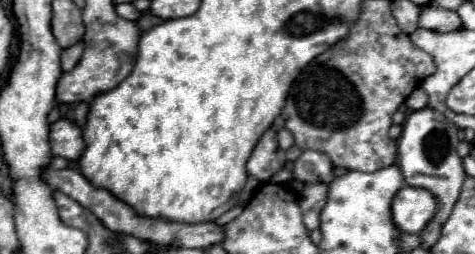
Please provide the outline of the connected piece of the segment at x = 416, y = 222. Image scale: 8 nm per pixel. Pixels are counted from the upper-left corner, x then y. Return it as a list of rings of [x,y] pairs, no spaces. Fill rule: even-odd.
[[[403,187],[397,191],[391,203],[393,223],[401,233],[421,233],[423,227],[433,219],[437,199],[433,193],[421,187]]]

